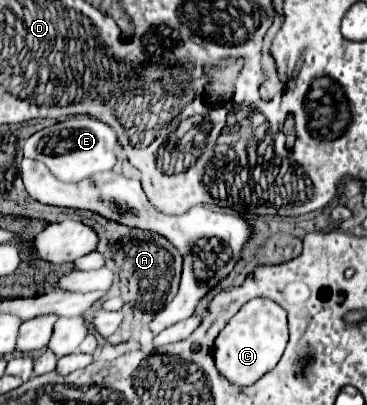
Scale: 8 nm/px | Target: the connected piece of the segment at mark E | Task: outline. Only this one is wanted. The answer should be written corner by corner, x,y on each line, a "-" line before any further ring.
77,117
69,121
61,121
47,129
37,131
25,143
25,157
37,159
49,167
49,171
61,181
81,181
87,175
111,171
117,163
117,149
119,141
113,129
97,119
91,117

